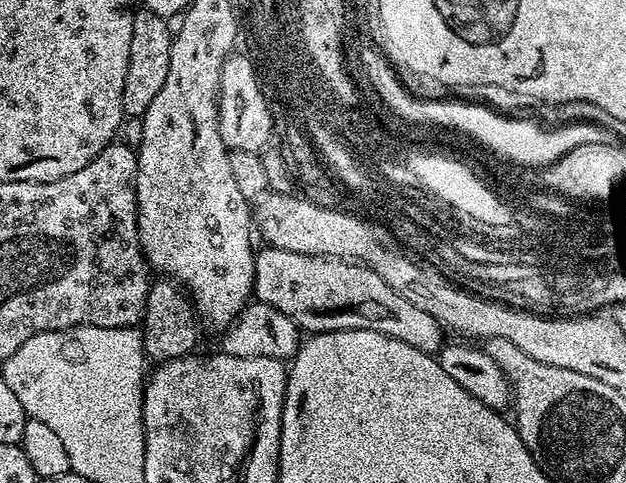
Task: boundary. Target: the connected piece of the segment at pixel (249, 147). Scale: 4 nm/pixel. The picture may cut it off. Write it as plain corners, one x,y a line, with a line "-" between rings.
248,55
226,56
221,71
221,91
217,106
217,121
225,147
235,152
256,152
270,147
275,131
272,112
265,100
261,81
253,67
253,61

